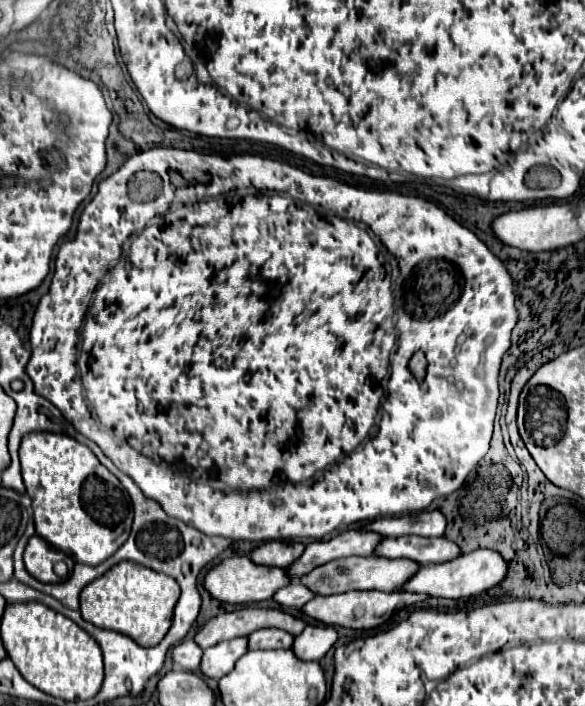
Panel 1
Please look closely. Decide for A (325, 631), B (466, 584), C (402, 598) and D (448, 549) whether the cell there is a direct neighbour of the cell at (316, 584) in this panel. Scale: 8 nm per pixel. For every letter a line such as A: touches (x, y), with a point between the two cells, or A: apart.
A: apart
B: touches (410, 577)
C: touches (358, 589)
D: touches (399, 557)

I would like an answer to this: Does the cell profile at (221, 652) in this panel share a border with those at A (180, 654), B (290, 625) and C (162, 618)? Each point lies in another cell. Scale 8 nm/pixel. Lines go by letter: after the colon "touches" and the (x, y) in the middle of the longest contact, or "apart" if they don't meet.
A: touches (201, 658)
B: touches (224, 641)
C: apart

